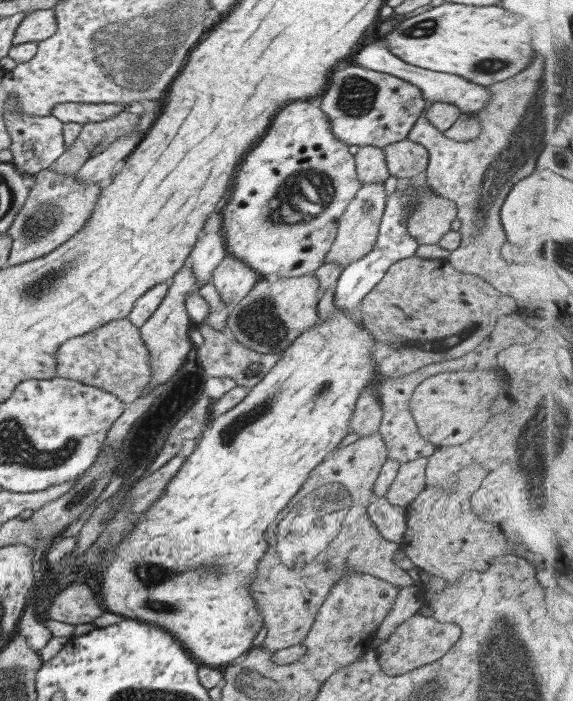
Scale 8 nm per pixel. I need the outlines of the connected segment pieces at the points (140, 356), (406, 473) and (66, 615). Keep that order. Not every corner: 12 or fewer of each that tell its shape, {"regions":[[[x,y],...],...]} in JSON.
{"regions":[[[127,318],[64,342],[59,378],[127,404],[150,384],[150,351]],[[428,458],[402,463],[385,497],[408,506],[426,487]],[[72,583],[49,603],[48,616],[92,623],[106,612],[84,583]]]}

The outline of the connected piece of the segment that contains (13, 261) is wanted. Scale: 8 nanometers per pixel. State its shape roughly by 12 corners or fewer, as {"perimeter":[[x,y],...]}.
{"perimeter":[[42,169],[6,232],[10,267],[86,224],[103,189]]}

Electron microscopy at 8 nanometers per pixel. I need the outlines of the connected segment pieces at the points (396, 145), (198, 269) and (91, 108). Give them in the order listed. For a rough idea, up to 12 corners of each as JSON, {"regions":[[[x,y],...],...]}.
{"regions":[[[412,139],[383,148],[388,172],[421,177],[429,152]],[[220,206],[189,254],[197,282],[210,282],[226,255]],[[62,103],[60,122],[106,121],[124,111],[118,103]]]}

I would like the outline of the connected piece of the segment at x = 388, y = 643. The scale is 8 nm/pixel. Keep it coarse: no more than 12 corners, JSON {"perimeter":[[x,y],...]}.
{"perimeter":[[415,614],[376,650],[392,677],[442,658],[461,627]]}

